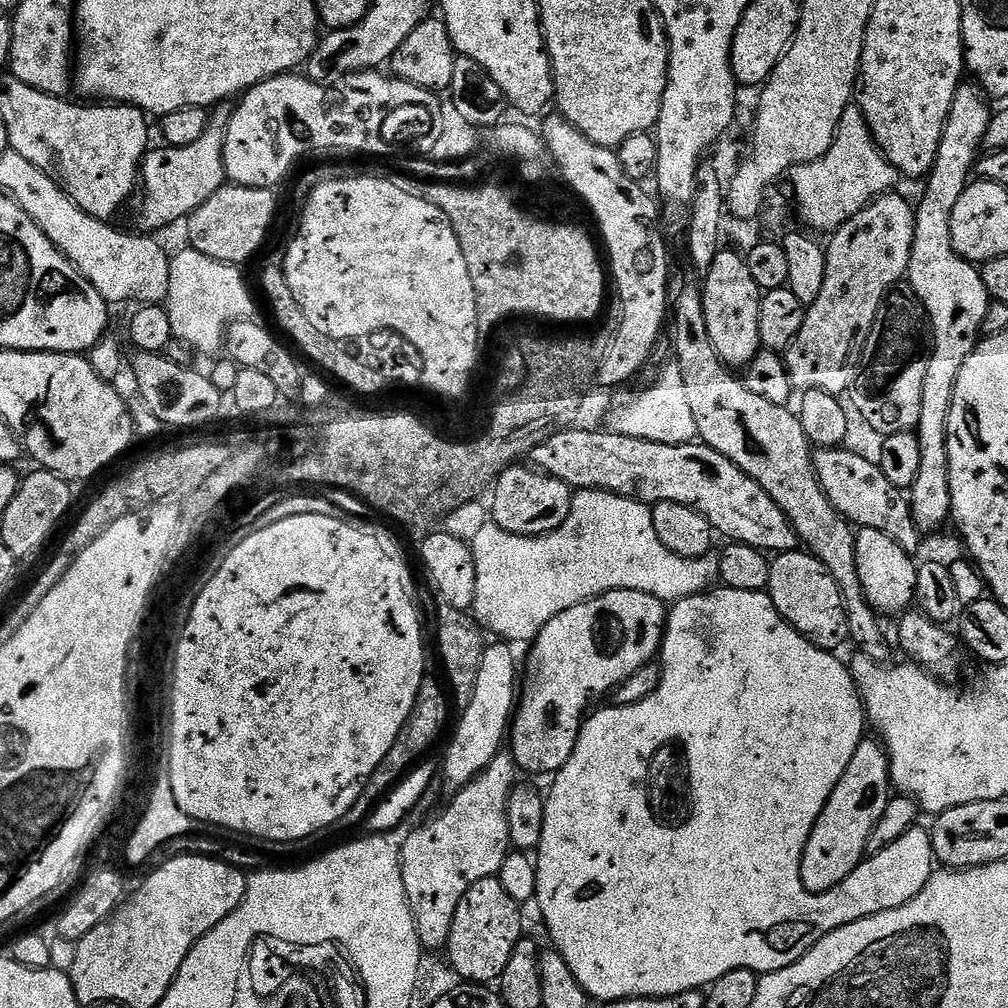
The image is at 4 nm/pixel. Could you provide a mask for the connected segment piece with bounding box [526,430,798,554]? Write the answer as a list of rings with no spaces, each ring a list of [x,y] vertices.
[[[569,430],[567,432],[559,432],[554,434],[554,438],[550,438],[546,442],[542,442],[531,454],[526,458],[527,463],[531,465],[535,471],[552,477],[554,480],[560,480],[564,484],[567,484],[569,488],[573,490],[595,490],[598,492],[613,492],[615,496],[622,496],[625,500],[635,500],[642,504],[649,506],[655,506],[662,502],[674,502],[678,506],[684,506],[690,510],[694,510],[708,520],[708,524],[717,533],[720,532],[724,536],[729,536],[729,541],[737,544],[745,544],[751,548],[759,548],[761,552],[765,554],[779,554],[782,552],[794,552],[797,551],[798,541],[796,539],[796,532],[792,529],[792,524],[777,505],[766,494],[766,490],[762,490],[760,486],[751,478],[746,475],[744,471],[738,466],[734,466],[732,462],[722,454],[718,454],[718,450],[714,450],[710,446],[701,444],[699,442],[693,442],[691,444],[655,444],[654,442],[646,442],[645,440],[638,440],[636,438],[630,438],[629,436],[619,436],[611,430],[603,430],[604,432],[576,432],[580,430]]]

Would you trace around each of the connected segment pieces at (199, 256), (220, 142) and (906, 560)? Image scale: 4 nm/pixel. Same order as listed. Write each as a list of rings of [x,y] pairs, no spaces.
[[[191,246],[185,247],[185,252],[180,252],[171,257],[170,266],[170,290],[166,307],[172,335],[179,343],[187,346],[193,353],[201,352],[208,356],[211,352],[216,352],[225,347],[226,333],[229,324],[235,324],[237,320],[250,320],[257,314],[256,304],[252,301],[252,296],[248,293],[248,288],[244,285],[244,276],[239,267],[235,264],[223,264],[206,254],[196,252]]]
[[[220,106],[211,113],[208,129],[198,138],[198,142],[185,148],[153,147],[144,153],[139,183],[142,185],[140,209],[136,220],[148,234],[159,233],[159,228],[187,221],[198,206],[202,206],[218,189],[225,187],[224,175],[224,135],[232,117],[233,109]]]
[[[861,528],[856,532],[856,566],[858,582],[868,605],[881,617],[899,617],[913,607],[916,599],[917,561],[898,542],[886,538],[880,530]]]

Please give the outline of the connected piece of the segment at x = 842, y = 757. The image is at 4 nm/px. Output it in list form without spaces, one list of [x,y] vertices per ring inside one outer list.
[[[723,586],[715,590],[702,592],[698,596],[688,596],[685,600],[675,601],[667,609],[666,623],[664,625],[664,642],[658,653],[660,665],[660,685],[654,694],[650,694],[642,702],[637,704],[625,704],[623,706],[611,706],[604,708],[601,712],[593,711],[580,726],[578,742],[574,746],[574,754],[562,766],[562,770],[555,773],[551,781],[552,789],[546,792],[544,802],[544,825],[542,826],[542,842],[534,849],[534,863],[536,866],[536,899],[535,907],[540,907],[540,916],[544,919],[544,928],[552,939],[551,947],[566,962],[570,968],[570,974],[580,983],[582,990],[593,1001],[605,1000],[608,1006],[615,1005],[617,1000],[663,1000],[665,996],[677,996],[686,990],[707,989],[722,974],[730,974],[730,970],[750,970],[757,974],[777,972],[786,966],[796,964],[807,952],[826,934],[838,930],[842,926],[850,926],[862,918],[870,918],[874,914],[882,914],[886,910],[894,910],[910,898],[917,896],[926,886],[926,882],[934,871],[934,853],[932,850],[932,837],[929,829],[917,826],[908,833],[906,842],[899,845],[900,856],[889,855],[887,858],[868,858],[863,861],[862,873],[864,872],[864,892],[844,892],[845,890],[833,890],[831,892],[808,892],[804,889],[804,883],[800,877],[800,859],[804,856],[804,847],[830,798],[834,794],[834,786],[842,782],[842,774],[846,774],[846,766],[850,766],[850,758],[854,758],[854,750],[866,739],[866,717],[864,714],[864,701],[860,699],[860,692],[852,680],[852,673],[847,667],[844,668],[836,661],[837,657],[830,652],[823,652],[821,648],[815,648],[805,636],[799,636],[791,626],[776,612],[772,600],[767,591],[747,592],[746,590],[734,590]]]

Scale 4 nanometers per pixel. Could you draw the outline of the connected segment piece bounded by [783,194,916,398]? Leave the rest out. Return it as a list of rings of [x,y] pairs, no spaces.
[[[896,195],[879,196],[877,200],[858,210],[854,218],[850,218],[831,233],[832,241],[826,244],[826,278],[822,294],[818,294],[814,303],[807,305],[802,330],[783,357],[793,389],[801,393],[824,391],[838,398],[855,385],[860,355],[864,352],[864,344],[874,326],[874,318],[882,306],[884,297],[899,285],[896,284],[899,280],[903,281],[907,277],[910,266],[916,229],[916,210],[911,203],[908,205],[906,197]]]

